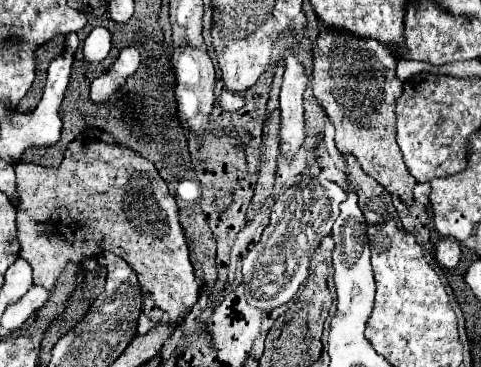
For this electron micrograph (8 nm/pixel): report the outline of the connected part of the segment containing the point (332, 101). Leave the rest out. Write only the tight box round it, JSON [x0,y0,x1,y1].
[313,28,417,204]

